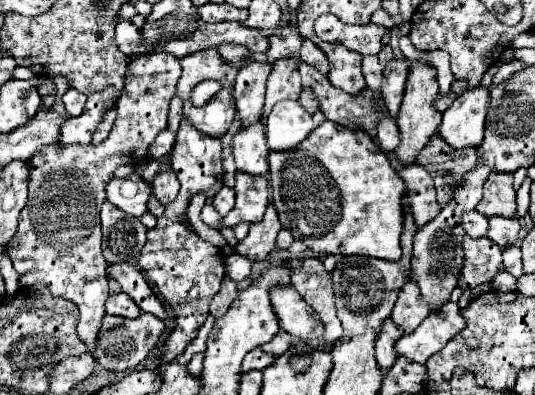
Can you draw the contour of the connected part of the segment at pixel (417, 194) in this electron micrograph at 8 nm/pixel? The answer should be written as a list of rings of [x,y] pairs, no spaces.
[[[386,152],[386,156],[388,156],[392,168],[406,182],[406,190],[408,190],[406,198],[410,202],[410,210],[414,214],[416,226],[430,222],[440,212],[440,206],[436,202],[436,190],[434,190],[432,178],[428,176],[426,168],[420,164],[410,164],[408,168],[404,168],[404,164],[400,164],[400,160],[396,160],[394,152]]]

